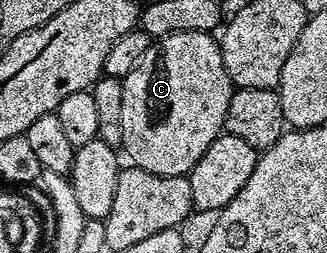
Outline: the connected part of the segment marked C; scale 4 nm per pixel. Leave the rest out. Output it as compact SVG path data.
M169 33L166 37L153 40L149 44L146 55L142 55L140 62L122 78L122 84L124 90L122 91L122 139L120 145L128 152L128 157L132 160L129 162L137 169L145 169L154 175L162 175L163 177L183 177L191 173L193 167L198 163L198 159L210 147L210 143L214 143L214 139L220 136L224 127L226 107L230 107L230 99L234 92L230 75L222 63L217 38L212 33Z

